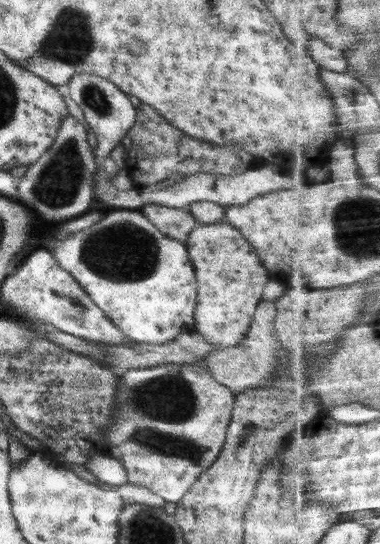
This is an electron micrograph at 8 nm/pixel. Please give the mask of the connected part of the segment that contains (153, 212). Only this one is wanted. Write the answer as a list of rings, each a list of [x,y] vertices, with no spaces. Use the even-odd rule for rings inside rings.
[[[145,204],[139,211],[165,236],[183,243],[198,223],[197,219],[187,209]]]

